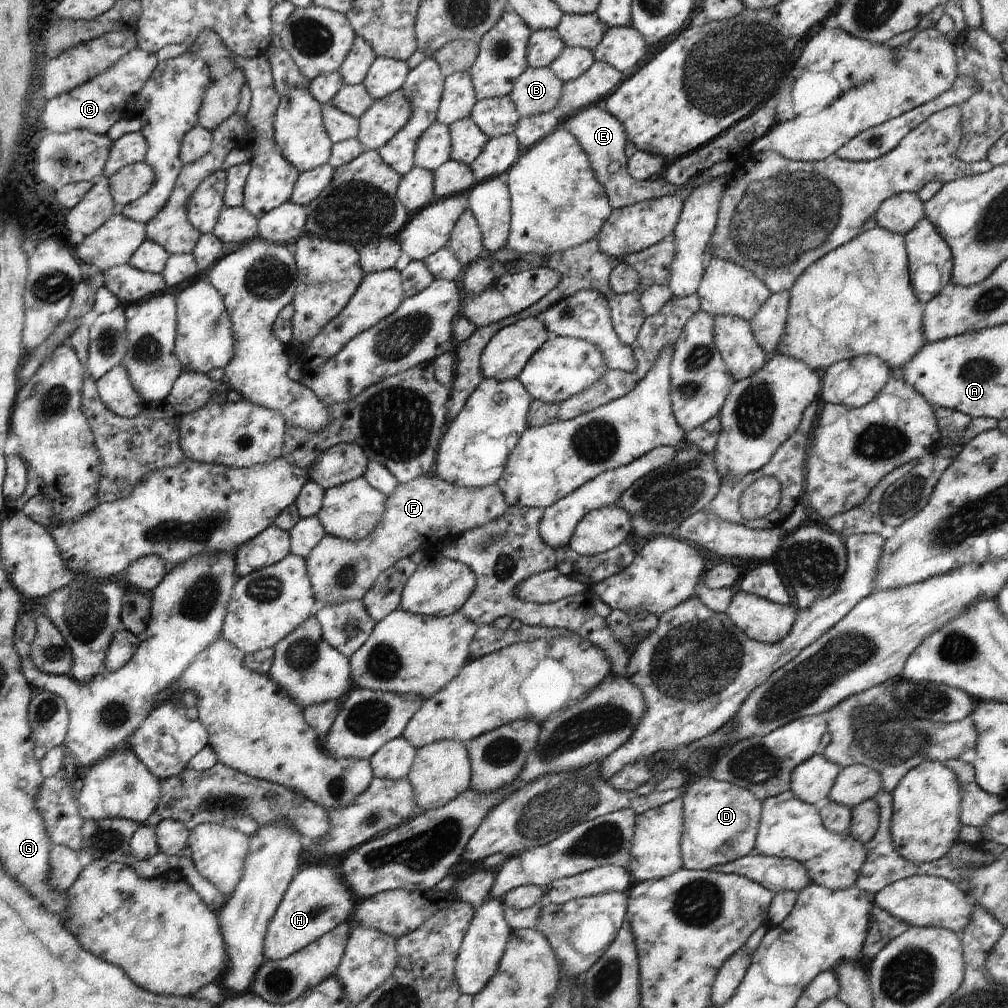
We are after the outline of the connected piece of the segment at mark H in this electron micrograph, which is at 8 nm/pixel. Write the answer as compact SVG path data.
M309 862L288 885L280 906L268 926L264 940L266 960L279 961L316 942L340 924L351 919L357 900L346 888L339 866L328 866L322 862Z

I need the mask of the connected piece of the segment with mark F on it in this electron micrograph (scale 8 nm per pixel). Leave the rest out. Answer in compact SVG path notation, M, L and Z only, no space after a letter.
M418 476L408 484L399 484L394 494L388 497L382 520L368 534L368 538L352 542L335 536L324 535L320 542L310 551L306 561L308 580L314 591L314 598L319 606L325 604L342 604L351 600L361 600L376 579L398 560L410 557L416 550L425 549L428 553L435 551L439 545L448 543L453 537L460 536L466 530L482 526L494 518L504 516L510 510L511 504L506 502L498 483L486 488L462 488L432 476Z

